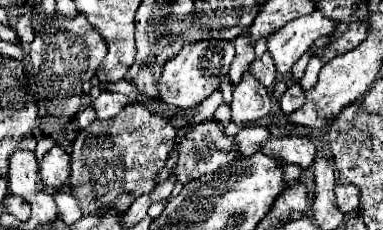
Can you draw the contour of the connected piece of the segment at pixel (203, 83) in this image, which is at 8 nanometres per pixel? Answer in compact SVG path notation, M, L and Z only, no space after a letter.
M198 40L184 46L176 56L172 56L162 70L158 82L158 100L176 106L176 108L192 108L198 106L208 94L212 94L222 76L228 74L230 62L234 58L234 44L230 40Z

